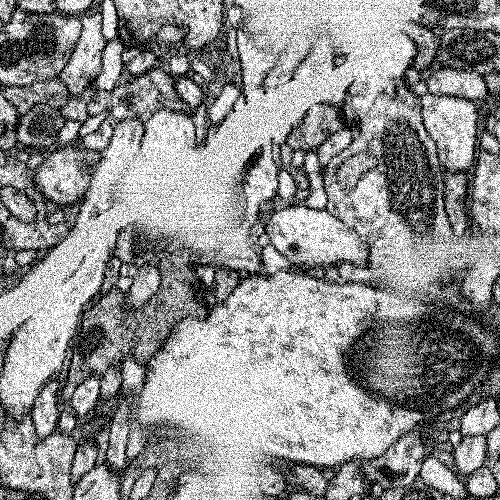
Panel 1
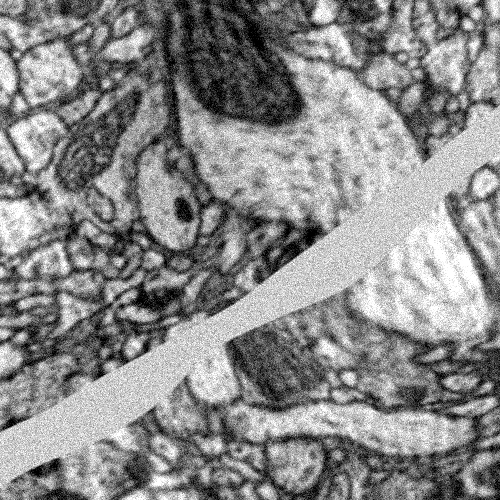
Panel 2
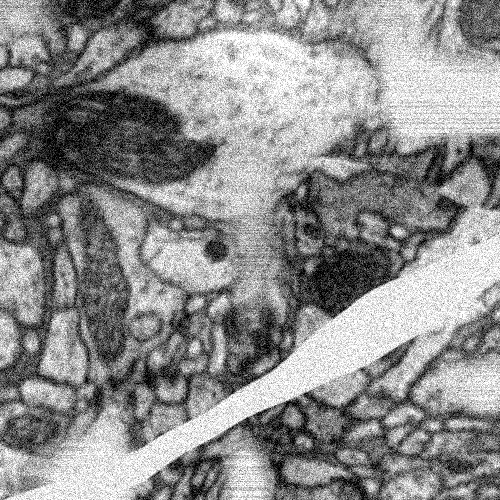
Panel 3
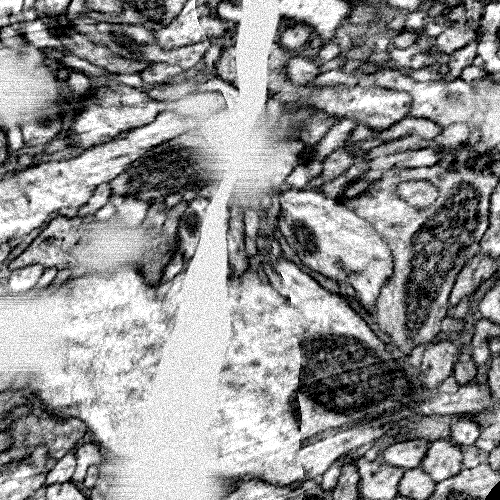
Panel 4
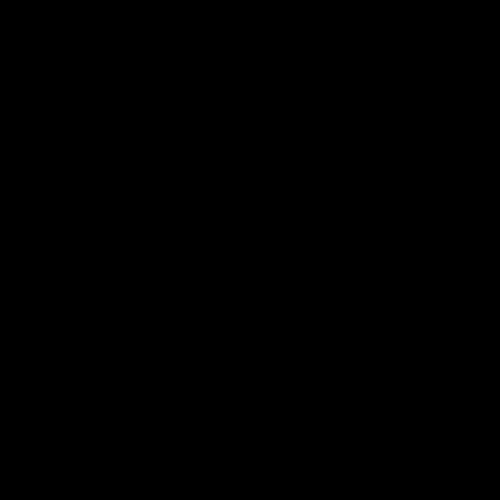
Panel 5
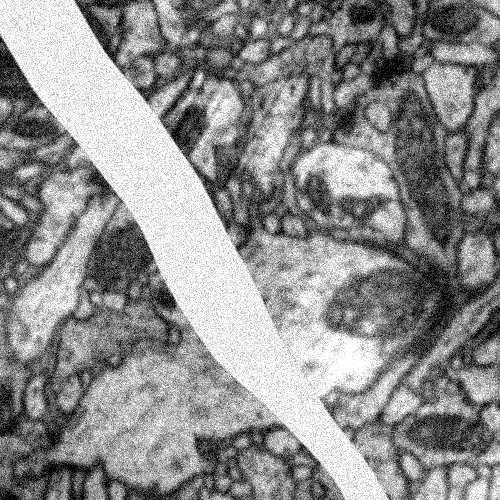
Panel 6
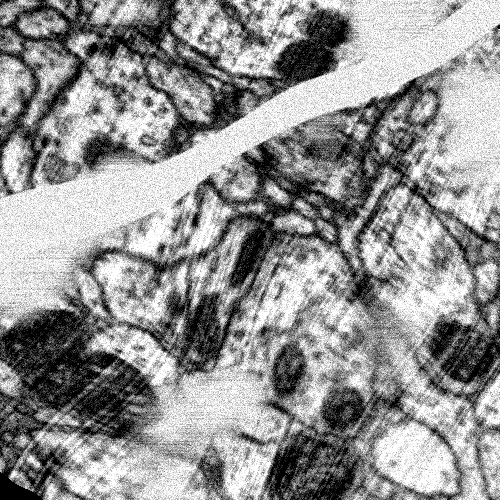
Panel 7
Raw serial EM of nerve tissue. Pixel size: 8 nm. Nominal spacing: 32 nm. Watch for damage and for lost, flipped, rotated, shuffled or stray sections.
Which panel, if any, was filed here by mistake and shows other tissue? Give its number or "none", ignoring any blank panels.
7

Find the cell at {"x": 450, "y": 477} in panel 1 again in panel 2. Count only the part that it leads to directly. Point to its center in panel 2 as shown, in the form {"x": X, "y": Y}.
{"x": 326, "y": 10}

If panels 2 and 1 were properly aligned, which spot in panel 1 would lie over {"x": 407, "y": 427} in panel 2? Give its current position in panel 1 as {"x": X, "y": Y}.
{"x": 56, "y": 326}

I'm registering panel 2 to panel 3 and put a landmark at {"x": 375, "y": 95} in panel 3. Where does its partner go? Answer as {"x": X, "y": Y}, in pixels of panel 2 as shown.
{"x": 479, "y": 344}

